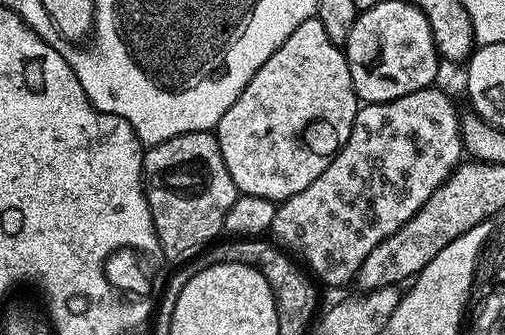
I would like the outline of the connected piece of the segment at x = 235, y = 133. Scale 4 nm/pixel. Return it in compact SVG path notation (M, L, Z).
M319 18L298 24L298 28L290 32L286 44L282 44L282 48L278 48L278 52L274 52L258 72L254 72L246 88L242 88L242 96L226 108L226 116L222 116L214 131L218 148L222 148L222 160L226 160L226 168L237 191L262 196L279 204L314 184L314 180L318 180L318 176L322 176L324 169L332 163L340 147L346 144L357 109L358 99L343 49L326 36L326 28L322 28Z

